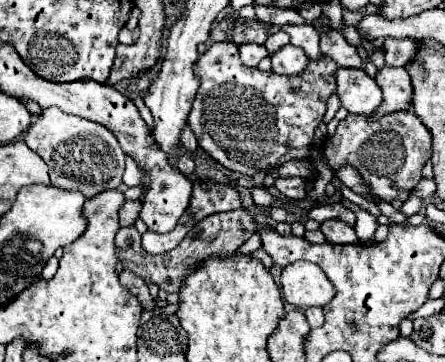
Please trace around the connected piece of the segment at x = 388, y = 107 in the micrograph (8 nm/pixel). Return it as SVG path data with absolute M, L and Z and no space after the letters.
M385 66L379 70L375 82L379 84L383 92L383 104L372 114L372 116L382 116L399 112L399 110L409 110L411 106L411 96L413 96L413 86L411 86L411 76L407 74L405 68L389 68Z

